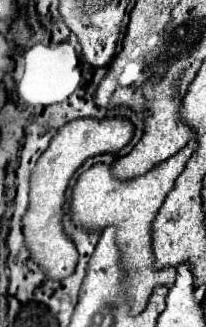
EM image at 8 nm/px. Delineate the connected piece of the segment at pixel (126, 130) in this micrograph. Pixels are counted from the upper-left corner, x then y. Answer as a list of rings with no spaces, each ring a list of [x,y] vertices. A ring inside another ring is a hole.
[[[126,118],[72,120],[54,134],[54,138],[50,140],[50,146],[38,158],[30,174],[30,202],[22,218],[22,234],[24,234],[26,248],[30,250],[30,258],[46,272],[48,278],[62,280],[70,276],[78,260],[78,252],[74,250],[72,240],[64,234],[64,228],[62,228],[62,206],[64,206],[68,180],[88,158],[98,154],[114,154],[122,150],[130,142],[132,132],[134,128]]]

